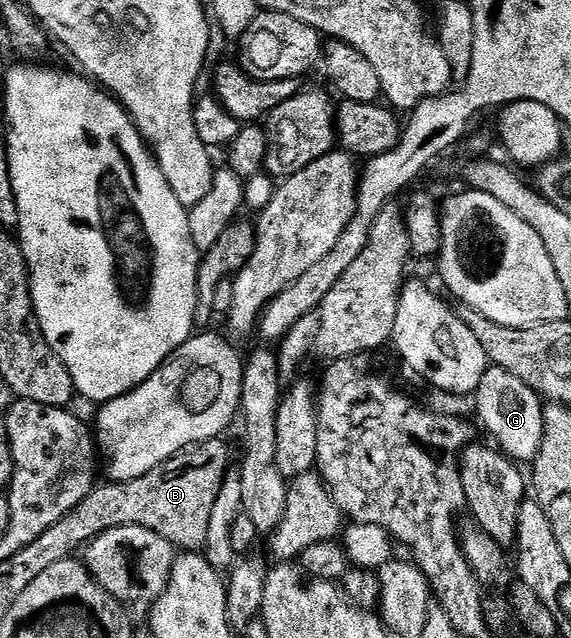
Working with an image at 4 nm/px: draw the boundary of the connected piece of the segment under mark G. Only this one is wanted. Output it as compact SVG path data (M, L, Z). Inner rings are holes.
M494 365L488 366L481 377L479 388L473 393L475 411L483 422L483 427L492 435L494 446L502 451L508 459L520 464L530 464L539 455L543 440L543 408L541 396L525 381L513 377L505 369ZM523 462L523 463L522 463Z

